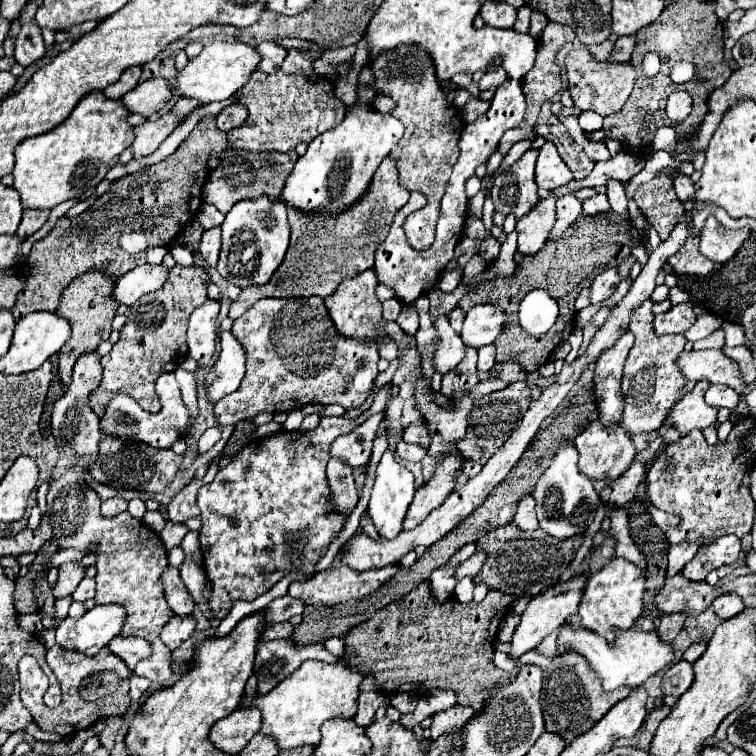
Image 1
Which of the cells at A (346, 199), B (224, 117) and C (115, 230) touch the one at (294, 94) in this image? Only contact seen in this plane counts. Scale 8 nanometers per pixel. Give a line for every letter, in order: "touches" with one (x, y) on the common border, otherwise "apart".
A: touches (330, 129)
B: touches (244, 119)
C: touches (227, 140)

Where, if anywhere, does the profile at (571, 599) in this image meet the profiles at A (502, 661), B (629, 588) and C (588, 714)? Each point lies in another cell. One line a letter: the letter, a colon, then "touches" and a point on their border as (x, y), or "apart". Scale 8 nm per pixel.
A: touches (510, 657)
B: touches (581, 594)
C: touches (525, 653)

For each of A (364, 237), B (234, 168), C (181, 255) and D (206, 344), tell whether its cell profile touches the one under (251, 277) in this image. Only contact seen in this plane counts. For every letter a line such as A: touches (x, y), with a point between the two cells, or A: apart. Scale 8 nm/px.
A: touches (284, 255)
B: touches (252, 199)
C: apart
D: apart

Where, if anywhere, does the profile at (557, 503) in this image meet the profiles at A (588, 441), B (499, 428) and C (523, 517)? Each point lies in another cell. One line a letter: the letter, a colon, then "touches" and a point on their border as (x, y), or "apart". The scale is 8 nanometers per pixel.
A: touches (577, 462)
B: apart
C: touches (534, 509)

